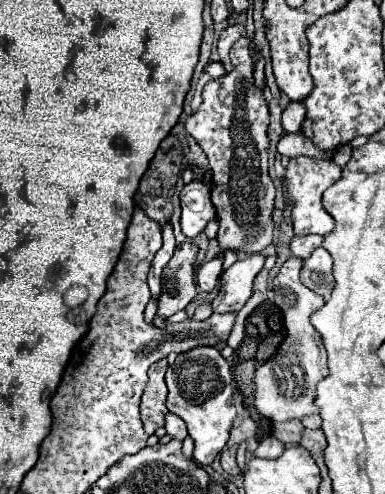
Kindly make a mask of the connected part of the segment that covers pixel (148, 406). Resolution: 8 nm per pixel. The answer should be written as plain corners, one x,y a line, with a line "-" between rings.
158,360
148,368
148,384
144,388
142,402
140,402
140,414
148,436
152,436
156,428
164,426
164,418
168,414
168,408
166,408
168,388
164,382
166,368
168,368
166,360

